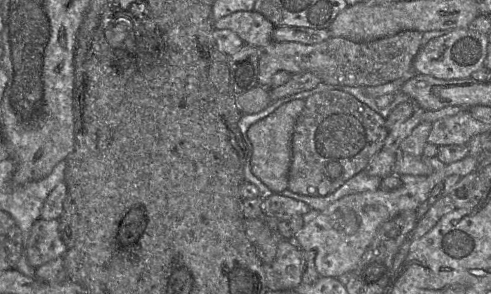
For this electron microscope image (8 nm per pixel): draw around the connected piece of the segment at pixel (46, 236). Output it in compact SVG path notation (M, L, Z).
M38 218L32 225L27 242L27 260L35 269L41 265L62 257L65 243L59 232L59 219L44 220Z

